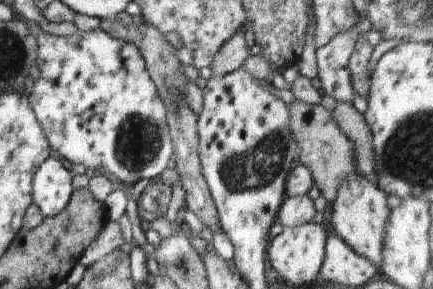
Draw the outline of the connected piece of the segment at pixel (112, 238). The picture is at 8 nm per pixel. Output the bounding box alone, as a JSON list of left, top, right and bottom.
[78,220,124,268]

